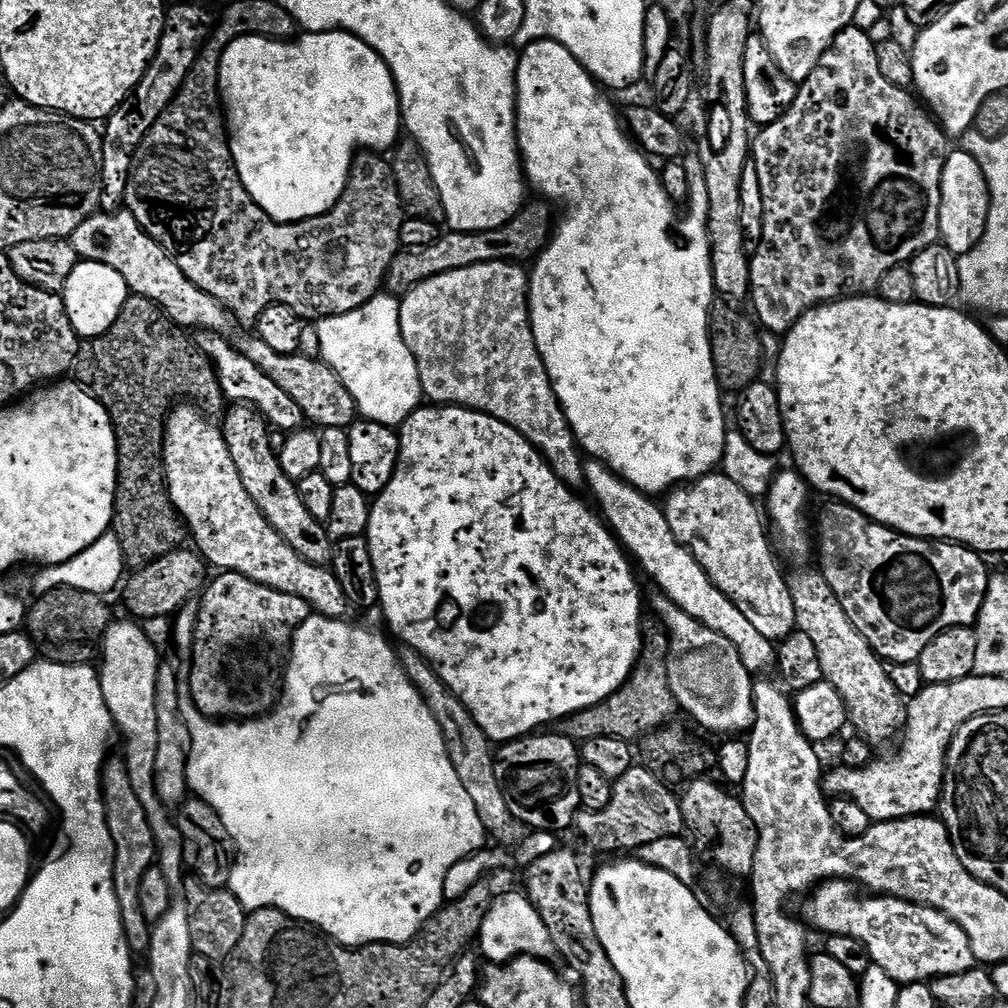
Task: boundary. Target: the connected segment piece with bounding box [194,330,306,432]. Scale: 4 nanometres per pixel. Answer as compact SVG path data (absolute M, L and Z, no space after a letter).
M199 331L195 335L195 342L199 349L206 354L216 370L216 377L219 378L220 389L223 390L225 399L231 403L244 403L263 413L266 421L271 427L279 431L297 431L305 423L305 416L301 407L294 398L286 394L280 386L275 385L266 374L255 366L254 362L242 355L235 345L225 335L219 332Z

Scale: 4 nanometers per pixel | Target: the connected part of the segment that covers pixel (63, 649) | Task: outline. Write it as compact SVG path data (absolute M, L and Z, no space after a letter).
M55 588L49 592L37 595L36 601L27 609L26 631L36 645L36 651L44 660L53 660L55 664L87 665L88 659L97 655L100 642L103 640L108 625L113 623L114 615L108 609L106 601L100 597L99 591L83 592L73 588Z

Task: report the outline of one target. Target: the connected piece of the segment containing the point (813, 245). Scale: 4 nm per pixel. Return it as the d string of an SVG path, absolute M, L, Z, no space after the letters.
M856 27L843 28L836 35L834 42L822 54L818 66L797 87L794 106L790 106L790 110L786 110L786 114L782 114L778 122L763 125L752 141L750 159L758 168L764 207L764 232L750 256L750 301L756 307L755 319L765 333L787 334L798 322L798 318L806 315L812 308L831 304L833 300L875 293L878 282L882 282L889 270L905 267L922 250L934 246L940 240L940 187L944 161L948 159L950 151L948 140L940 129L943 127L909 89L896 88L882 76L876 53L877 41L871 40L862 29Z

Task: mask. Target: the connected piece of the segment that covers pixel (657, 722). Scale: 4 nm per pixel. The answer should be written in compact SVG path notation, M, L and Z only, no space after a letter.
M645 627L643 629L640 656L637 658L627 682L625 682L617 692L610 694L610 698L606 698L586 710L576 712L573 716L567 716L564 720L556 721L554 728L559 735L568 736L571 740L577 742L583 742L590 738L618 738L619 740L636 742L647 736L649 732L655 732L657 728L665 727L665 725L671 721L668 719L670 719L675 712L678 712L678 705L668 685L668 669L666 667L668 637L663 627L655 627L656 628Z

